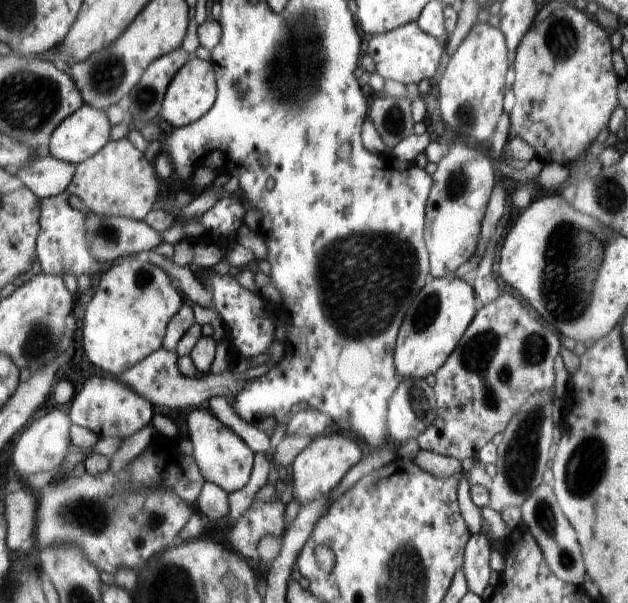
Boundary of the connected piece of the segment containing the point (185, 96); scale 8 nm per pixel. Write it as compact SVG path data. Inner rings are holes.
M192 55L187 63L171 79L165 94L164 109L161 117L166 119L173 128L183 127L200 120L213 107L217 93L215 73L211 63Z

